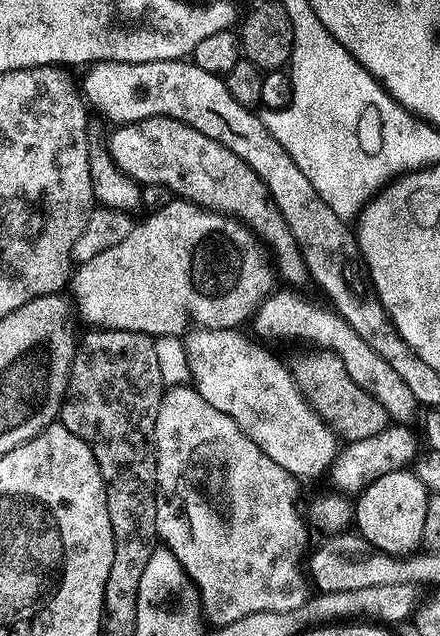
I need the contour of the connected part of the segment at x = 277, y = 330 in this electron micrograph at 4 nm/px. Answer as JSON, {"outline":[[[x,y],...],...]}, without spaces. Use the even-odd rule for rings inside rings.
{"outline":[[[272,290],[259,304],[259,309],[253,316],[256,333],[263,339],[300,339],[301,342],[312,343],[315,347],[324,347],[327,350],[324,352],[343,362],[345,373],[353,381],[357,381],[357,385],[361,385],[365,393],[369,393],[374,399],[381,401],[381,405],[385,405],[388,420],[399,425],[410,424],[417,404],[409,385],[405,385],[400,375],[382,357],[377,357],[377,353],[369,349],[369,345],[365,345],[365,340],[353,330],[353,325],[344,321],[330,306],[303,299],[302,293],[299,292],[302,290],[279,290]]]}

